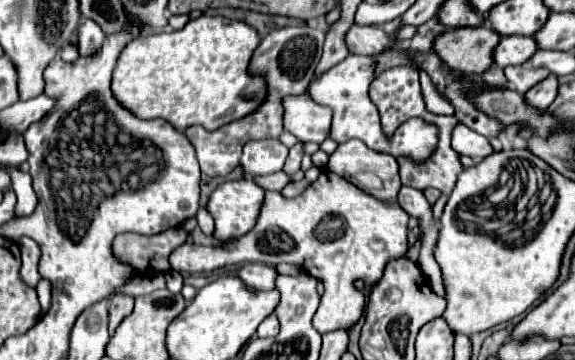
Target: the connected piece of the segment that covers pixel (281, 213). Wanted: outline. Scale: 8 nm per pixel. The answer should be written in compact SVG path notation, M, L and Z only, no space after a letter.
M324 169L320 173L320 177L314 183L310 183L304 189L304 193L300 193L296 199L288 199L282 193L266 191L266 197L264 197L264 203L262 203L254 229L236 241L236 249L228 251L228 249L222 249L220 245L202 247L202 245L194 245L194 243L184 243L170 253L168 261L170 261L170 269L180 271L180 273L182 271L204 273L204 271L212 271L212 269L218 269L224 265L234 265L234 263L266 263L272 267L276 267L280 263L296 264L304 273L320 277L324 281L326 289L324 289L324 295L321 296L318 311L314 315L314 327L323 335L328 331L340 329L340 327L350 329L358 321L362 307L364 307L364 295L354 287L354 281L356 279L364 279L366 283L380 281L388 261L400 259L406 253L408 219L410 219L408 213L402 207L398 207L398 203L378 201L376 197L350 185L350 181Z

